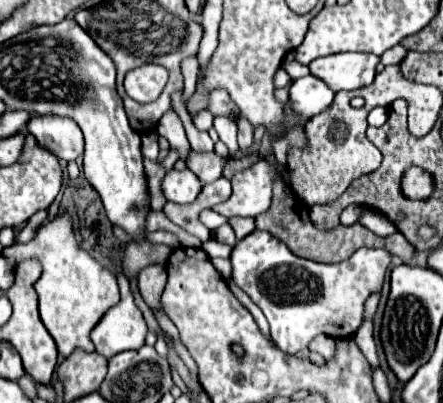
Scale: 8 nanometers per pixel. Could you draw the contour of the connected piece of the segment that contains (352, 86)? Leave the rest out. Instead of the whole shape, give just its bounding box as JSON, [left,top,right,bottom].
[310,52,380,90]

